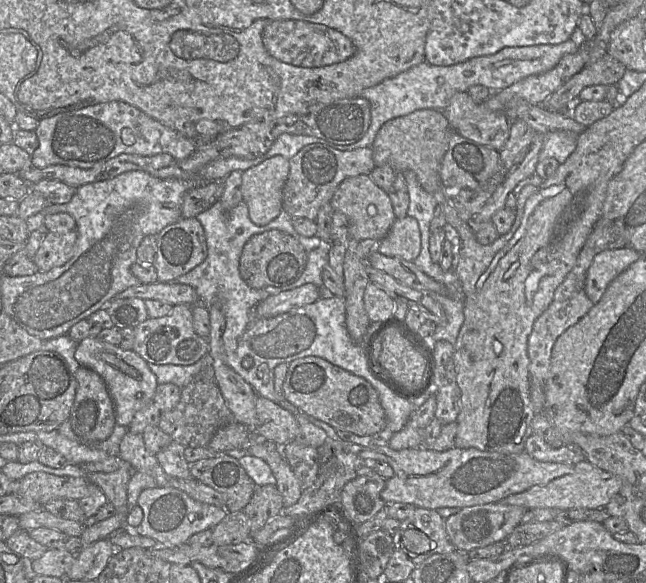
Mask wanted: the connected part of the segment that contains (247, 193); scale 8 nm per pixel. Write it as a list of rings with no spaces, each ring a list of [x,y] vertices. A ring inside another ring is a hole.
[[[274,156],[242,174],[241,191],[251,221],[264,226],[282,211],[282,189],[289,174],[289,161]]]

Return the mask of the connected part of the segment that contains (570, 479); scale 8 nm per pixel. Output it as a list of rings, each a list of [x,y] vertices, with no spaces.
[[[577,459],[570,474],[553,479],[546,485],[535,485],[521,493],[510,495],[499,502],[525,507],[526,509],[553,508],[562,511],[570,509],[605,508],[611,498],[622,487],[620,477],[591,464],[587,459]]]

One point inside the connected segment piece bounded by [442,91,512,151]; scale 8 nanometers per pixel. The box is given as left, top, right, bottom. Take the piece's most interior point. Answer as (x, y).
(472, 120)

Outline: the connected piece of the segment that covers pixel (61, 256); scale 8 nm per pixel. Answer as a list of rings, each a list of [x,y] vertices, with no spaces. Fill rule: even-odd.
[[[77,231],[46,232],[33,260],[38,272],[47,272],[66,264],[73,255]]]

